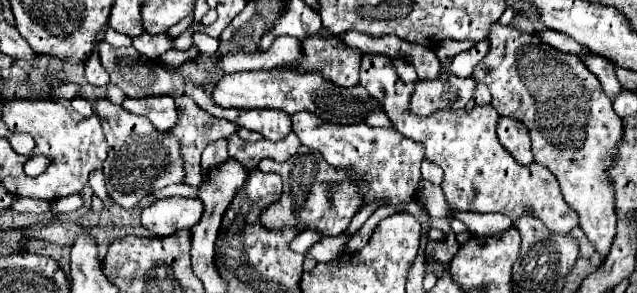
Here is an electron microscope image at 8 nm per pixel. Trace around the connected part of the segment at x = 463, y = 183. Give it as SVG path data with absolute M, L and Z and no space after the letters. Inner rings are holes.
M362 54L358 84L382 104L382 110L388 114L394 128L404 136L422 142L426 158L444 170L442 190L450 208L460 212L500 212L512 218L512 222L518 220L518 216L538 216L550 232L558 234L566 234L578 226L578 214L562 200L554 174L538 162L532 162L530 166L518 164L510 152L502 148L496 138L496 122L500 116L492 106L474 106L472 110L446 108L434 112L434 116L414 116L408 106L414 84L400 82L390 58L382 54Z

